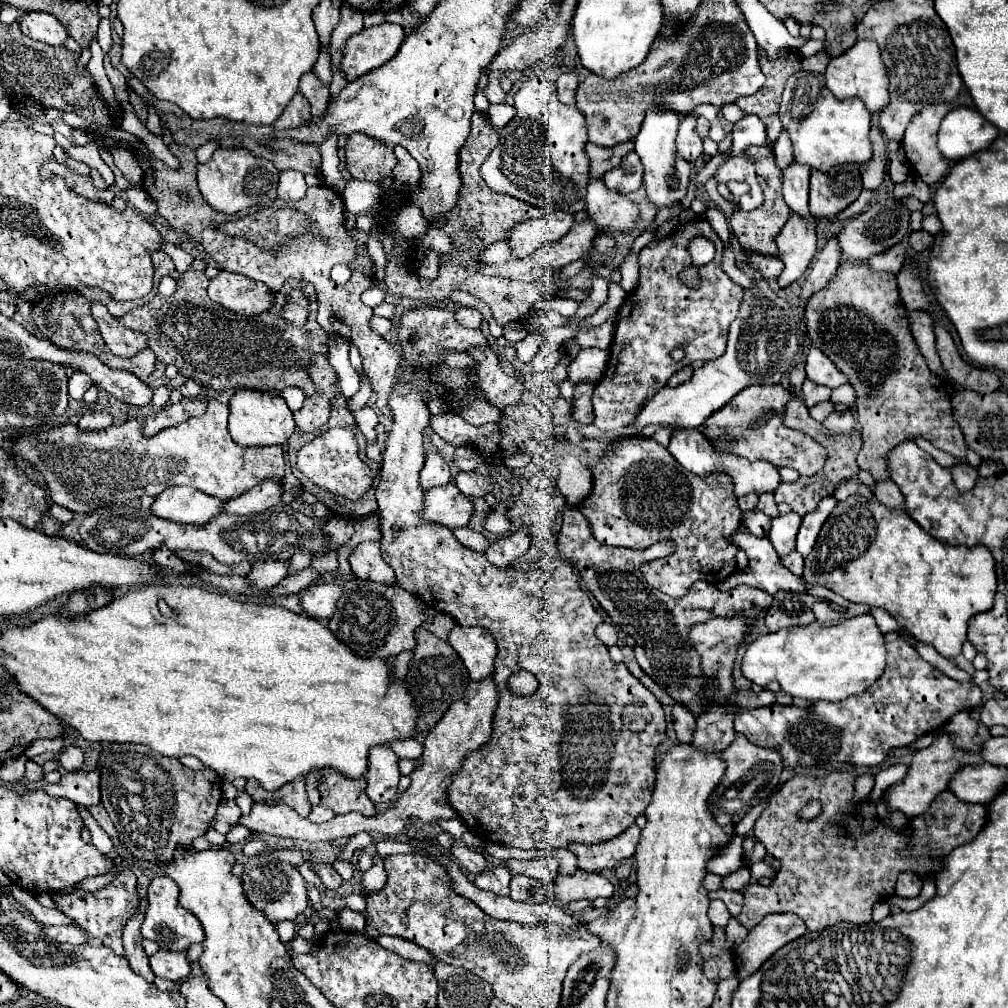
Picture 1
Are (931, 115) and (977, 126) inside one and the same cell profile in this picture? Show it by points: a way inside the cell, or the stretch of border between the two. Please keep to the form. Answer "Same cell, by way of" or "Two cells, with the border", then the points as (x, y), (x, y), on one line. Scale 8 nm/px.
Two cells, with the border (952, 164), (948, 158), (944, 158), (944, 155), (938, 148), (937, 133), (944, 116), (954, 107), (954, 104)

